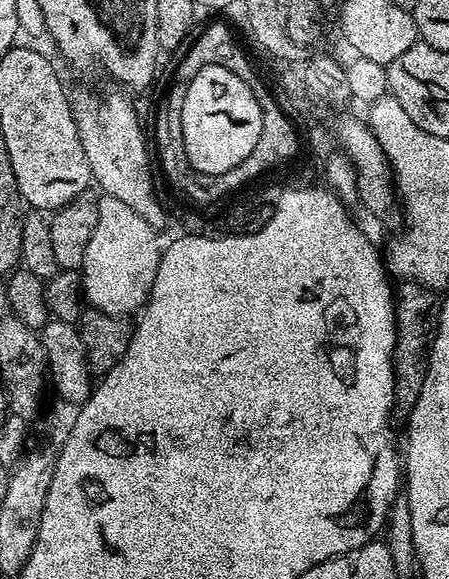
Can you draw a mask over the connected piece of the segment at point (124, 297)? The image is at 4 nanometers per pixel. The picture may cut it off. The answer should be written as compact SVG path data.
M105 195L97 204L99 221L95 221L95 233L87 241L87 253L79 268L83 295L94 311L129 317L132 311L140 312L148 300L163 247L157 244L154 227L123 201Z

